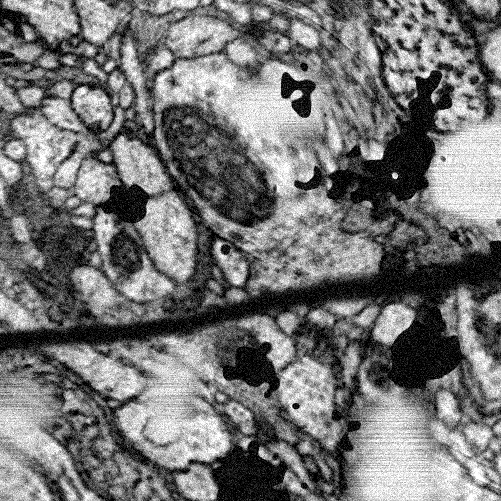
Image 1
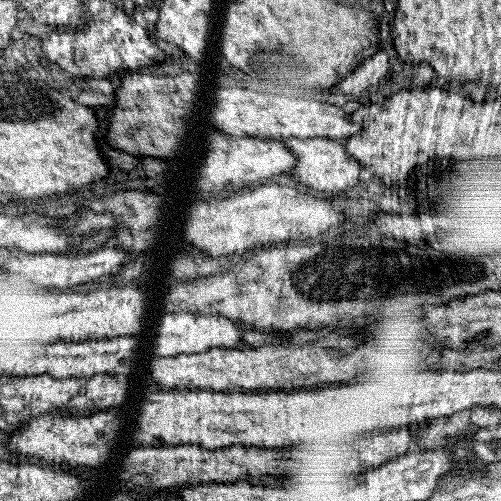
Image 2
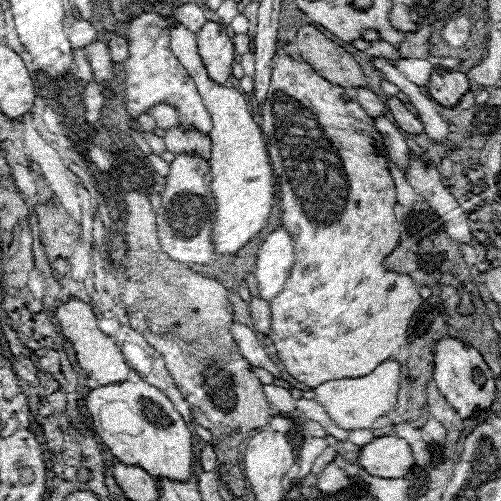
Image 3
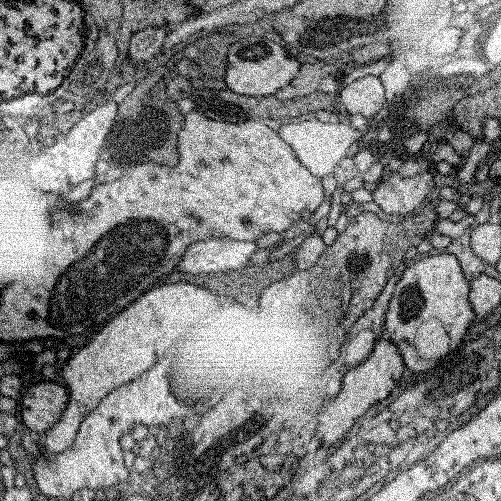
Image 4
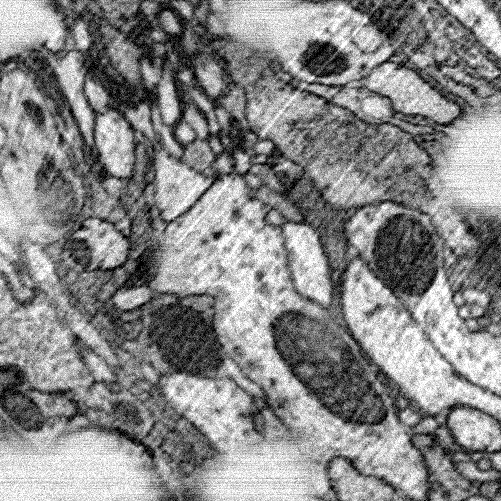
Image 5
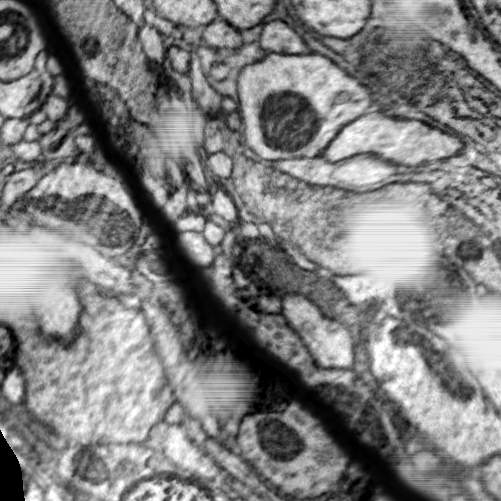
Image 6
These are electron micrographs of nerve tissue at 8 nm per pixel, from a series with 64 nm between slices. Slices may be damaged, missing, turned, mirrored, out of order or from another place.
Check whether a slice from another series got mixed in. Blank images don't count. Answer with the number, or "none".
2

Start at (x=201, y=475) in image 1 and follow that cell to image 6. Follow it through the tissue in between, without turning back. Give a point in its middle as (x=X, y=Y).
(x=279, y=37)

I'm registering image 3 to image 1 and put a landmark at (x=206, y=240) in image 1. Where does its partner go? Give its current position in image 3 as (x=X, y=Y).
(x=269, y=234)

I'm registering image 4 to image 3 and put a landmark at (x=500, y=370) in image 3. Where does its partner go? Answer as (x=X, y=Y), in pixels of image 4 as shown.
(x=235, y=29)

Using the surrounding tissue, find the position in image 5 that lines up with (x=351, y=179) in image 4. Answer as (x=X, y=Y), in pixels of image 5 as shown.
(x=205, y=144)

